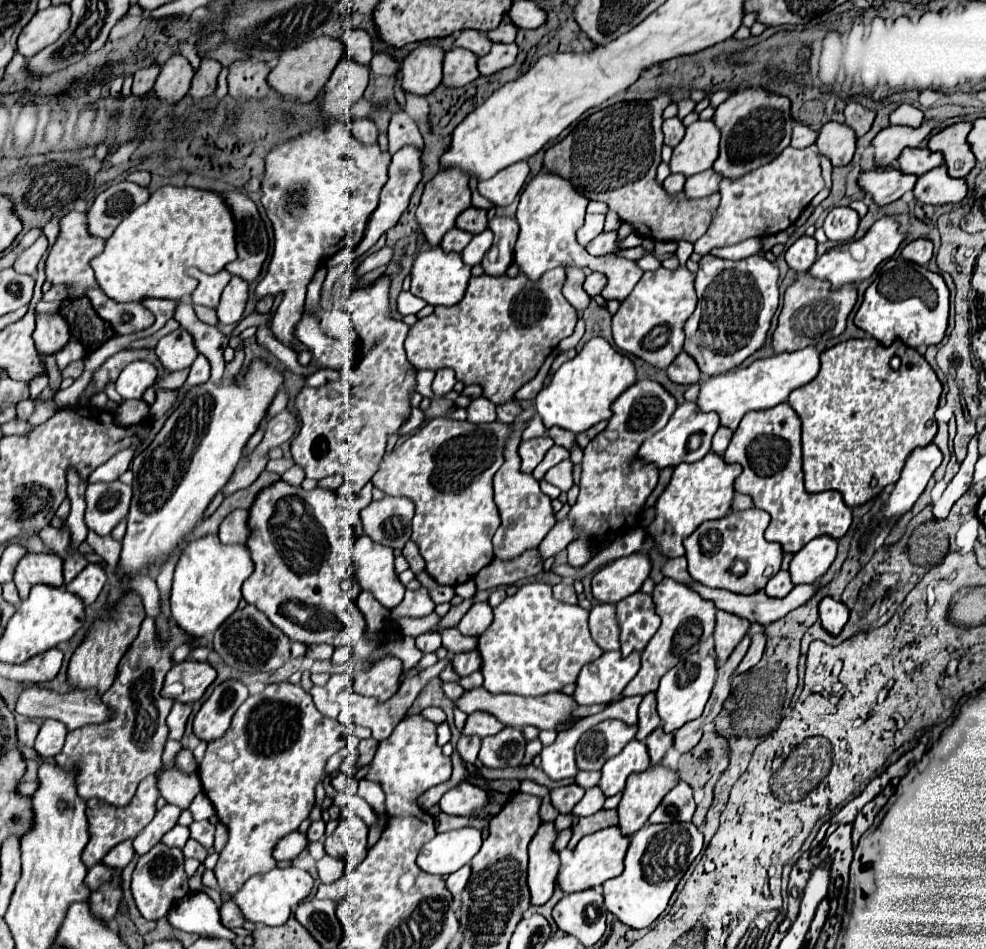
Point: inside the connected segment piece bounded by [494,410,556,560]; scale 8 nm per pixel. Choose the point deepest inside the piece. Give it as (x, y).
(524, 525)

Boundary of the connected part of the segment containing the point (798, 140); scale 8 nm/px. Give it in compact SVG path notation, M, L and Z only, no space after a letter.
M796 124L794 126L794 132L792 132L792 144L794 148L806 148L806 146L812 146L816 142L816 132L810 130L806 124Z

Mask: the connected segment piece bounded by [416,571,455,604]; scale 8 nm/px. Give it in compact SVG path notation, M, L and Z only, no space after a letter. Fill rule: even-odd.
M422 571L420 574L417 574L416 579L420 581L422 586L428 588L430 596L435 604L449 602L451 595L455 595L454 587L439 585L426 571Z

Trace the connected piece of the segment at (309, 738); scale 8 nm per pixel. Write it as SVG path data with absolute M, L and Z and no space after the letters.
M288 682L268 684L264 692L248 696L248 700L234 714L226 734L208 744L204 760L200 762L198 776L206 796L216 808L216 816L230 834L228 844L220 852L220 860L214 868L222 892L234 894L250 876L270 872L276 866L272 850L276 848L278 840L298 830L298 826L310 816L314 808L314 790L324 776L324 766L328 758L336 754L342 746L346 746L344 726L318 712L312 696L304 692L302 686L294 686Z

